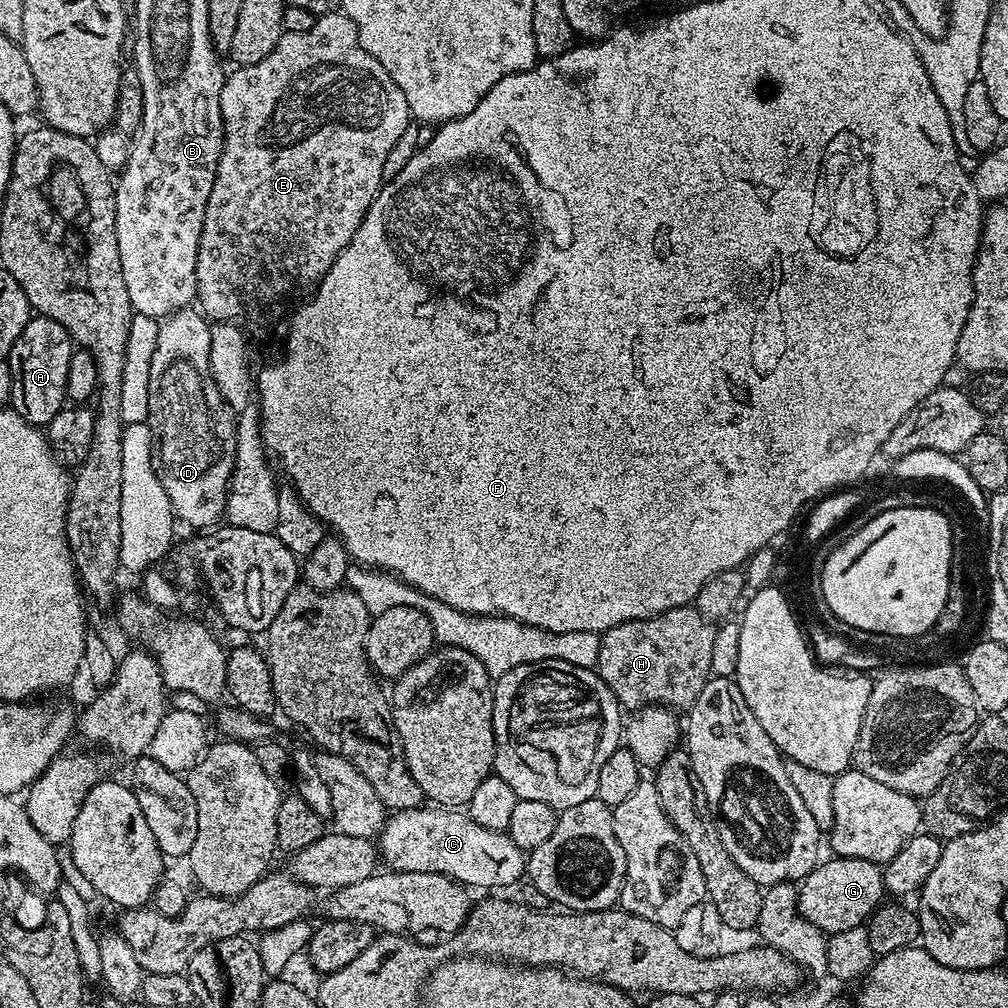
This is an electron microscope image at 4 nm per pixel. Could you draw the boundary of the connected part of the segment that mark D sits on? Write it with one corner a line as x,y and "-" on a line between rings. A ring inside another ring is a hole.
189,306
173,316
167,317
159,325
156,332
156,345
152,348
152,357
148,360
148,417
146,423
152,429
152,458
156,466
156,476
162,482
162,490
166,490
171,511
180,520
185,520
196,530
208,530
221,523
228,507
228,489
232,483
232,472
236,469
236,426
237,413
224,400
219,387
212,376
210,364
211,323
206,319
203,311

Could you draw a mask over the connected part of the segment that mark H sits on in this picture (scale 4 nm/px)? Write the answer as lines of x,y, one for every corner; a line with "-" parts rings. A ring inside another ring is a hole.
694,606
671,608
648,620
622,622
601,635
595,671
625,709
658,704
687,710
712,676
710,653
716,630
717,625

